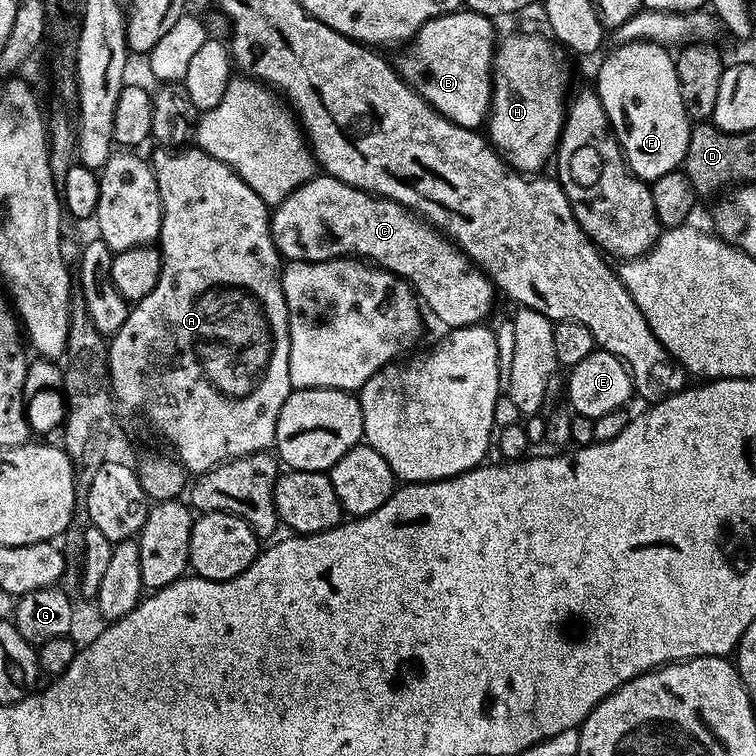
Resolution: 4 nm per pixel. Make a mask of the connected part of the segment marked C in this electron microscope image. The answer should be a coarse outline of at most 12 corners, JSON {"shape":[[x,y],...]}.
{"shape":[[317,174],[271,209],[285,261],[394,272],[445,329],[494,285],[427,220]]}

